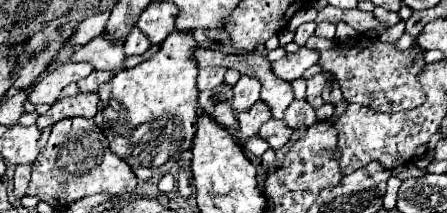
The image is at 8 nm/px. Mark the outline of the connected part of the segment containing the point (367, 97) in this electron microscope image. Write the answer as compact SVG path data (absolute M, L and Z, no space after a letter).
M314 35L306 41L306 47L320 53L318 63L324 71L330 71L334 81L338 81L346 103L360 103L382 113L398 113L416 109L426 101L426 93L418 81L426 61L424 51L416 45L400 51L394 43L382 43L370 35L356 35L342 43Z

